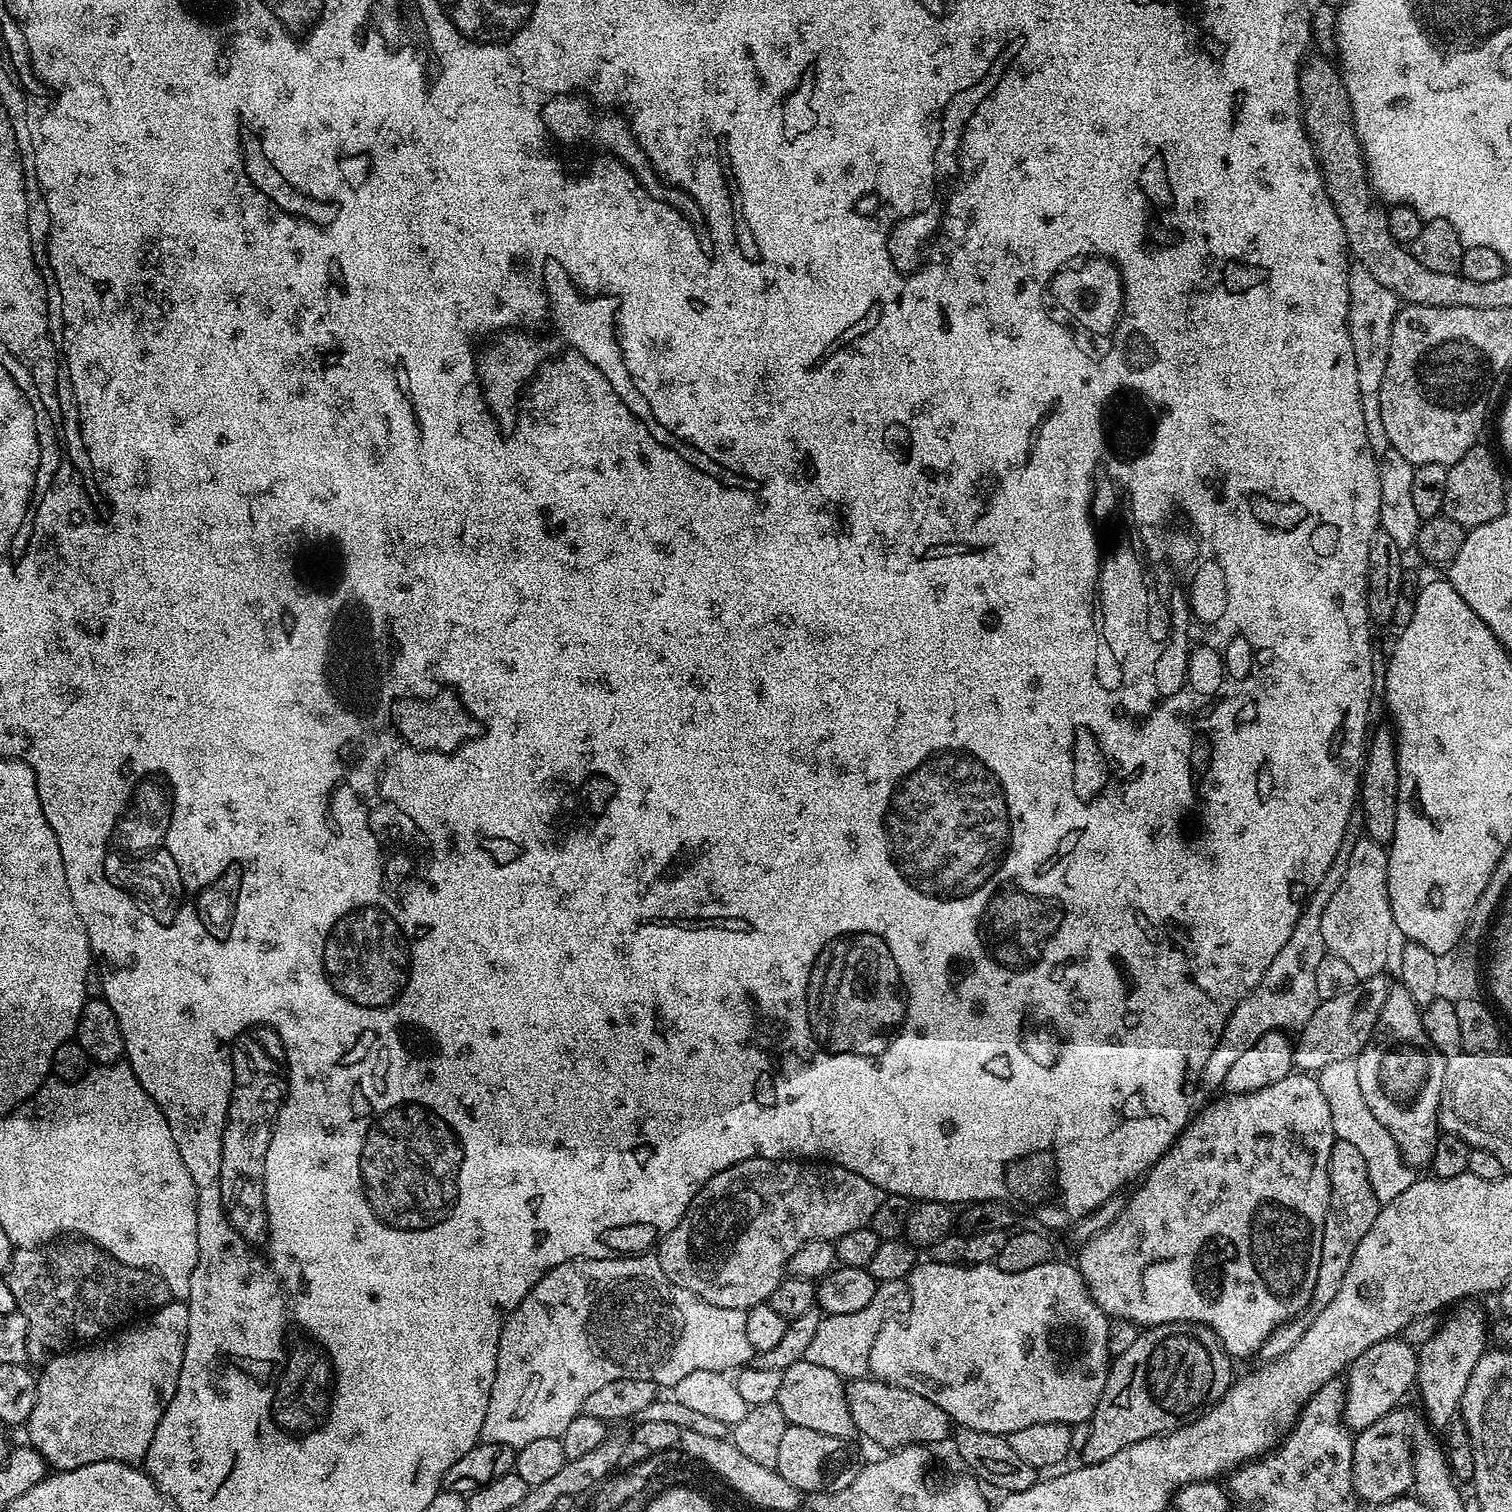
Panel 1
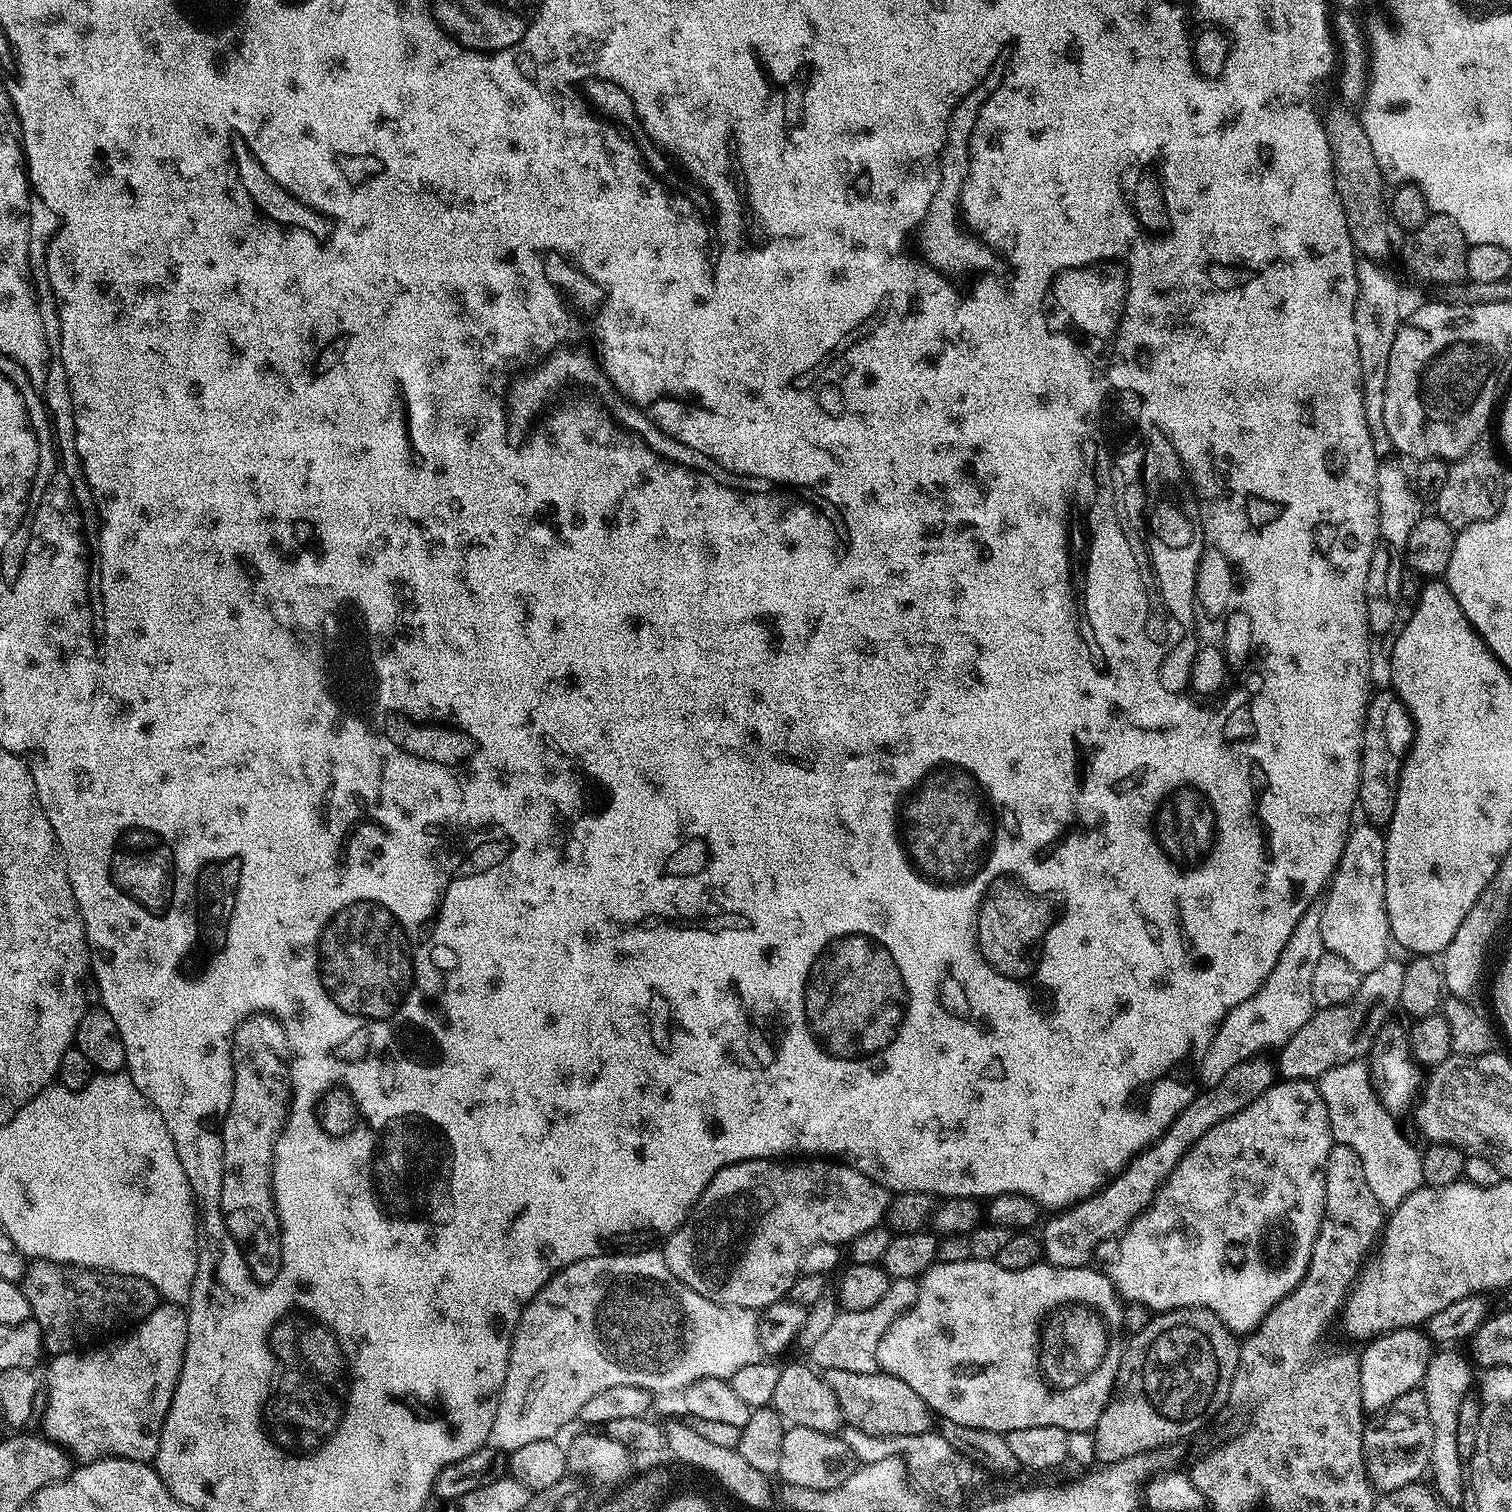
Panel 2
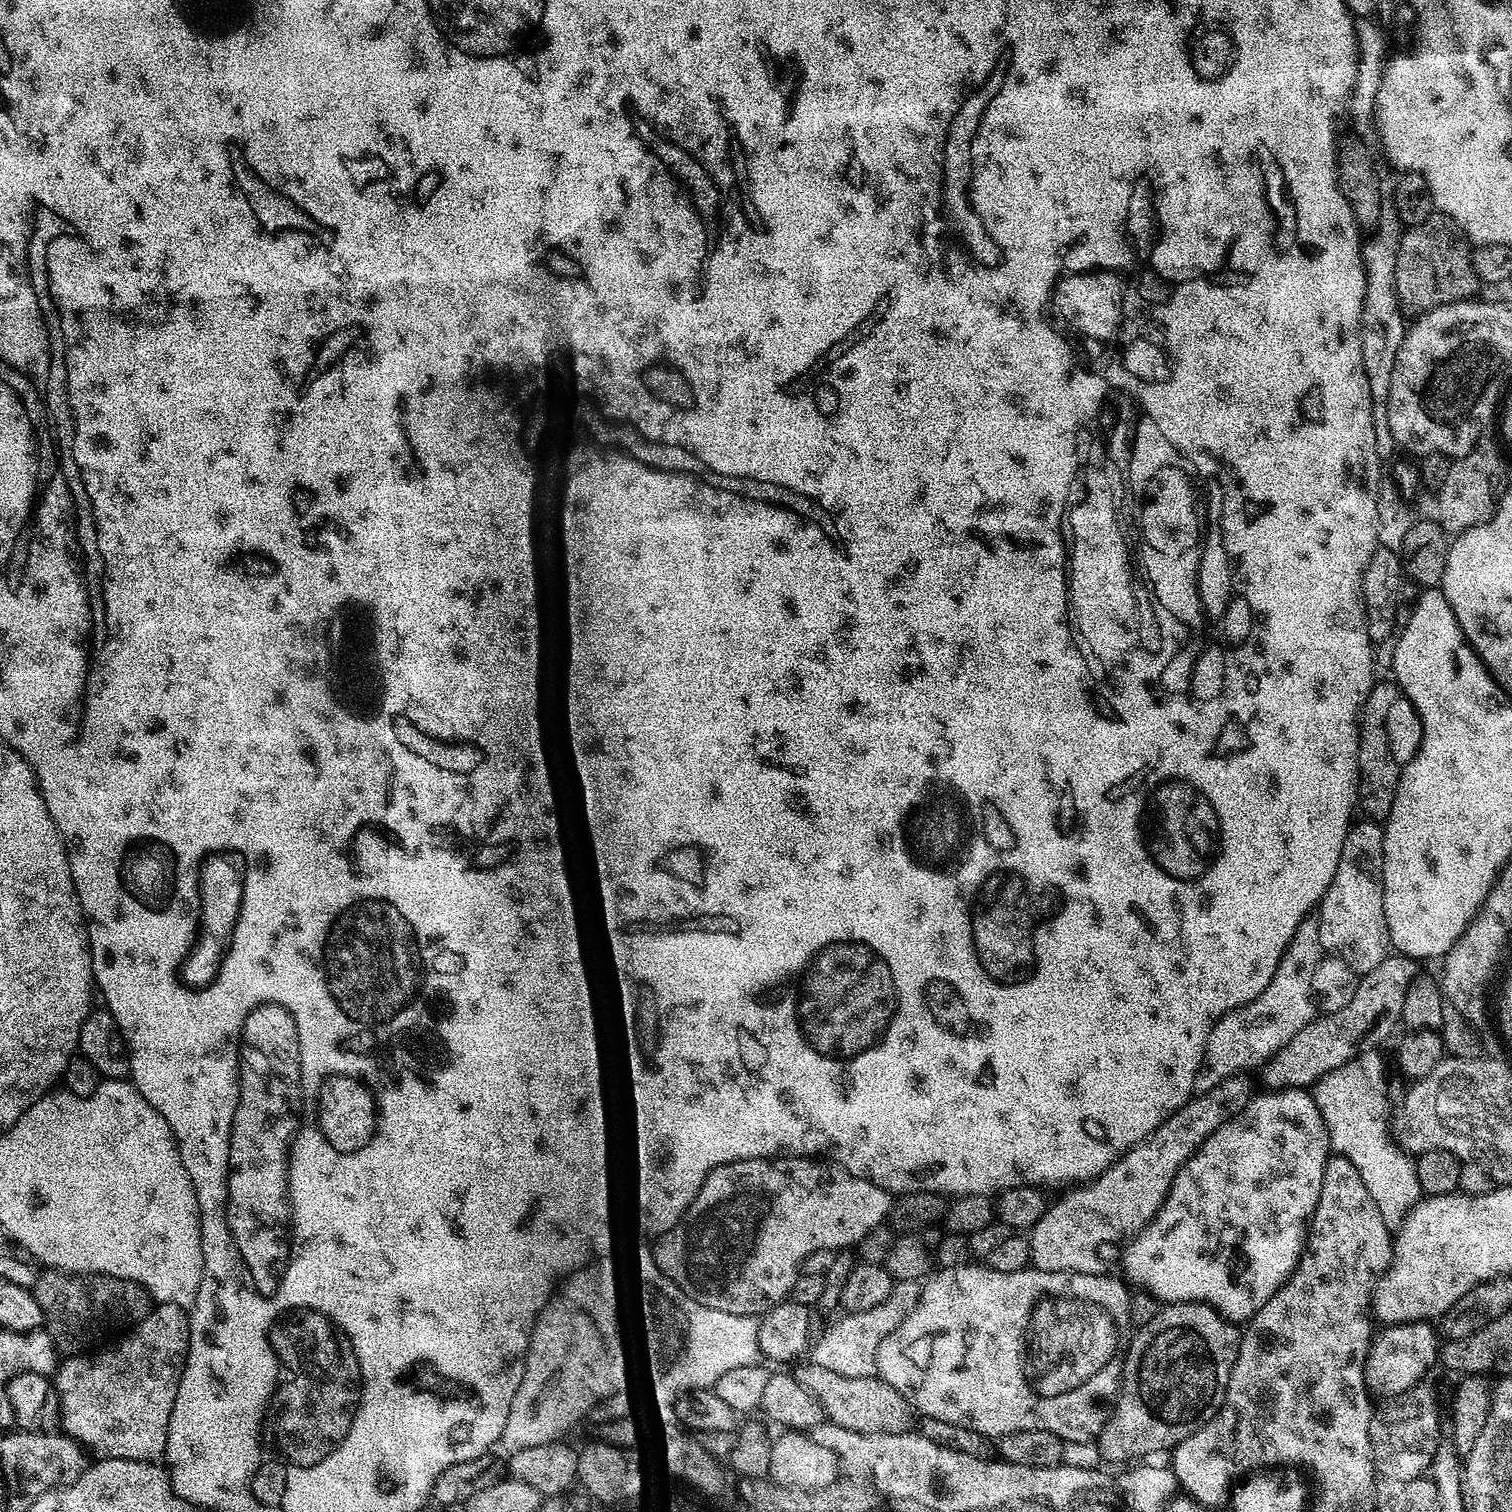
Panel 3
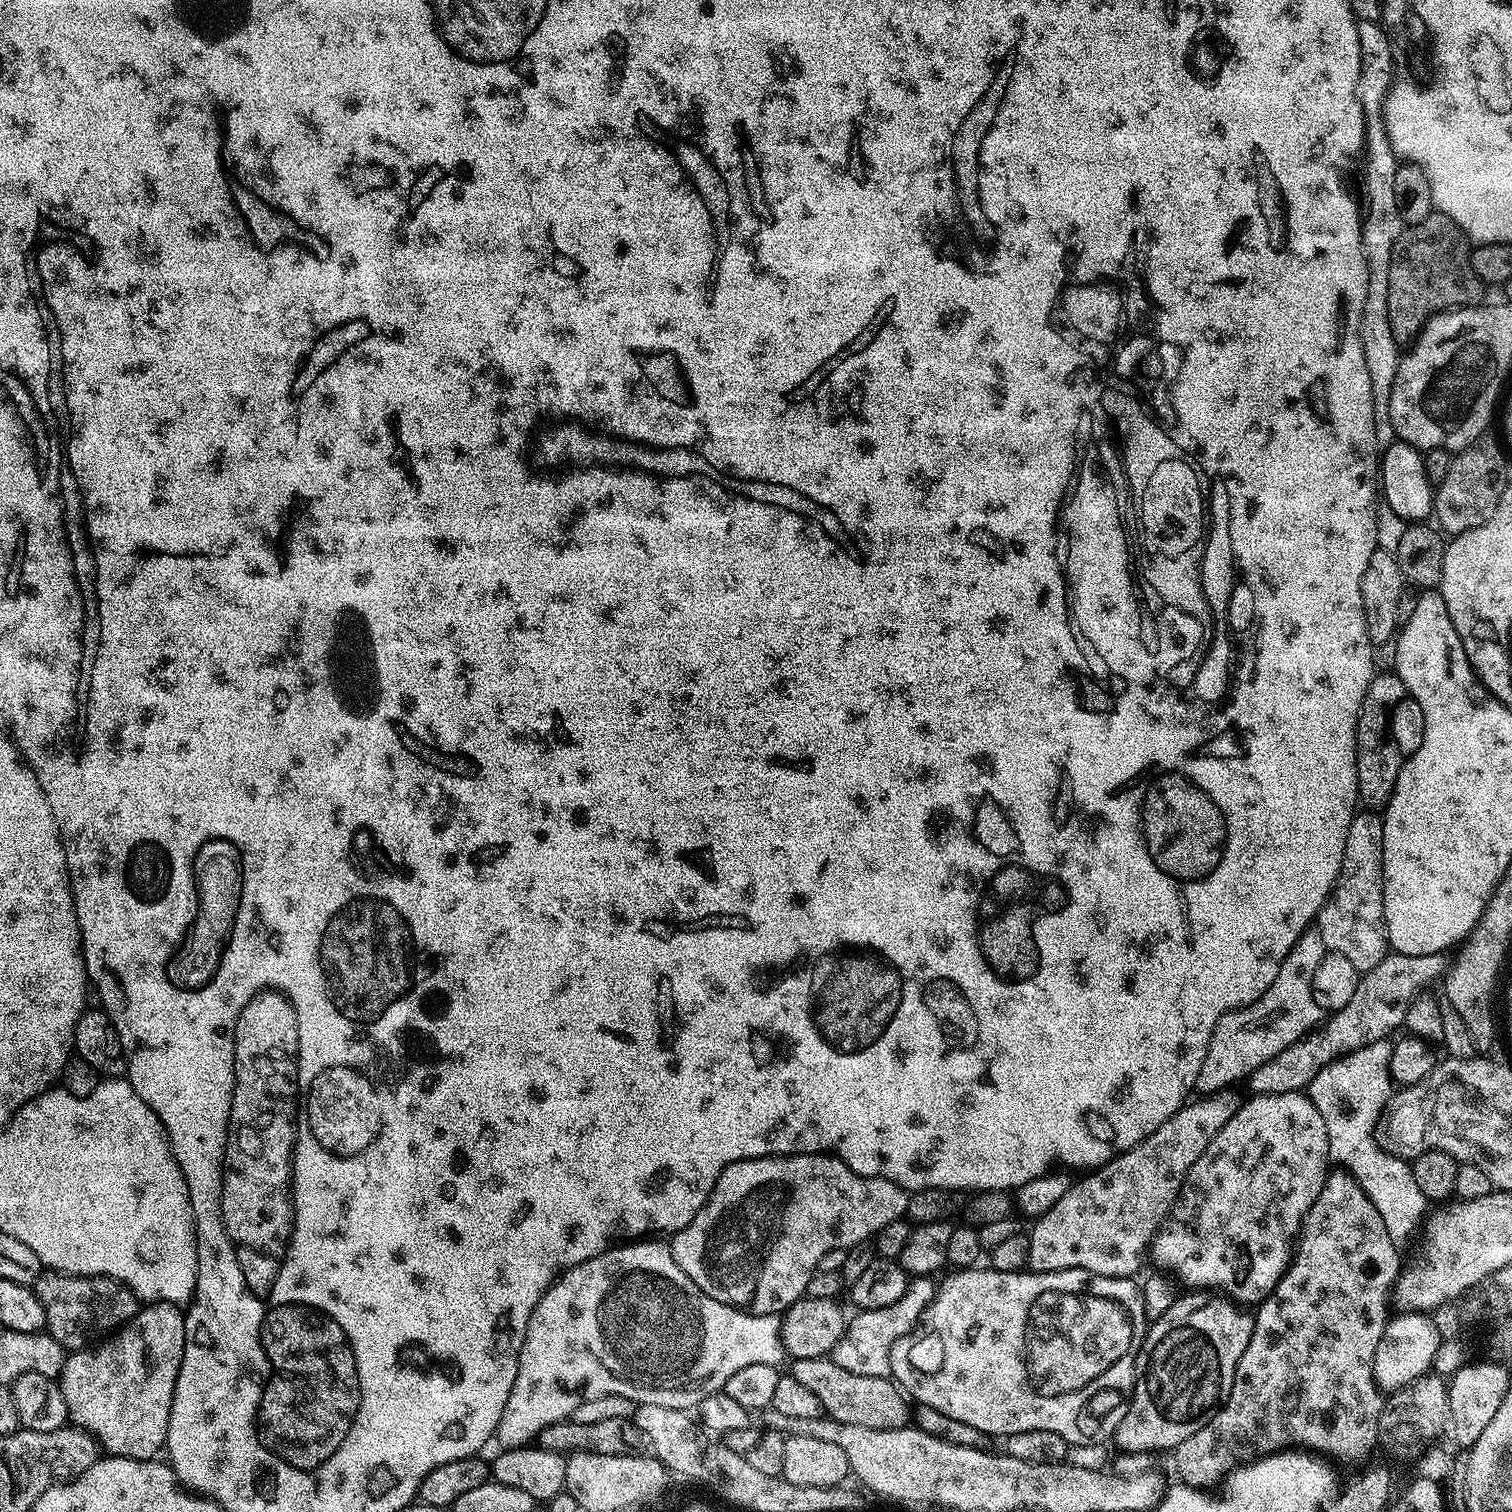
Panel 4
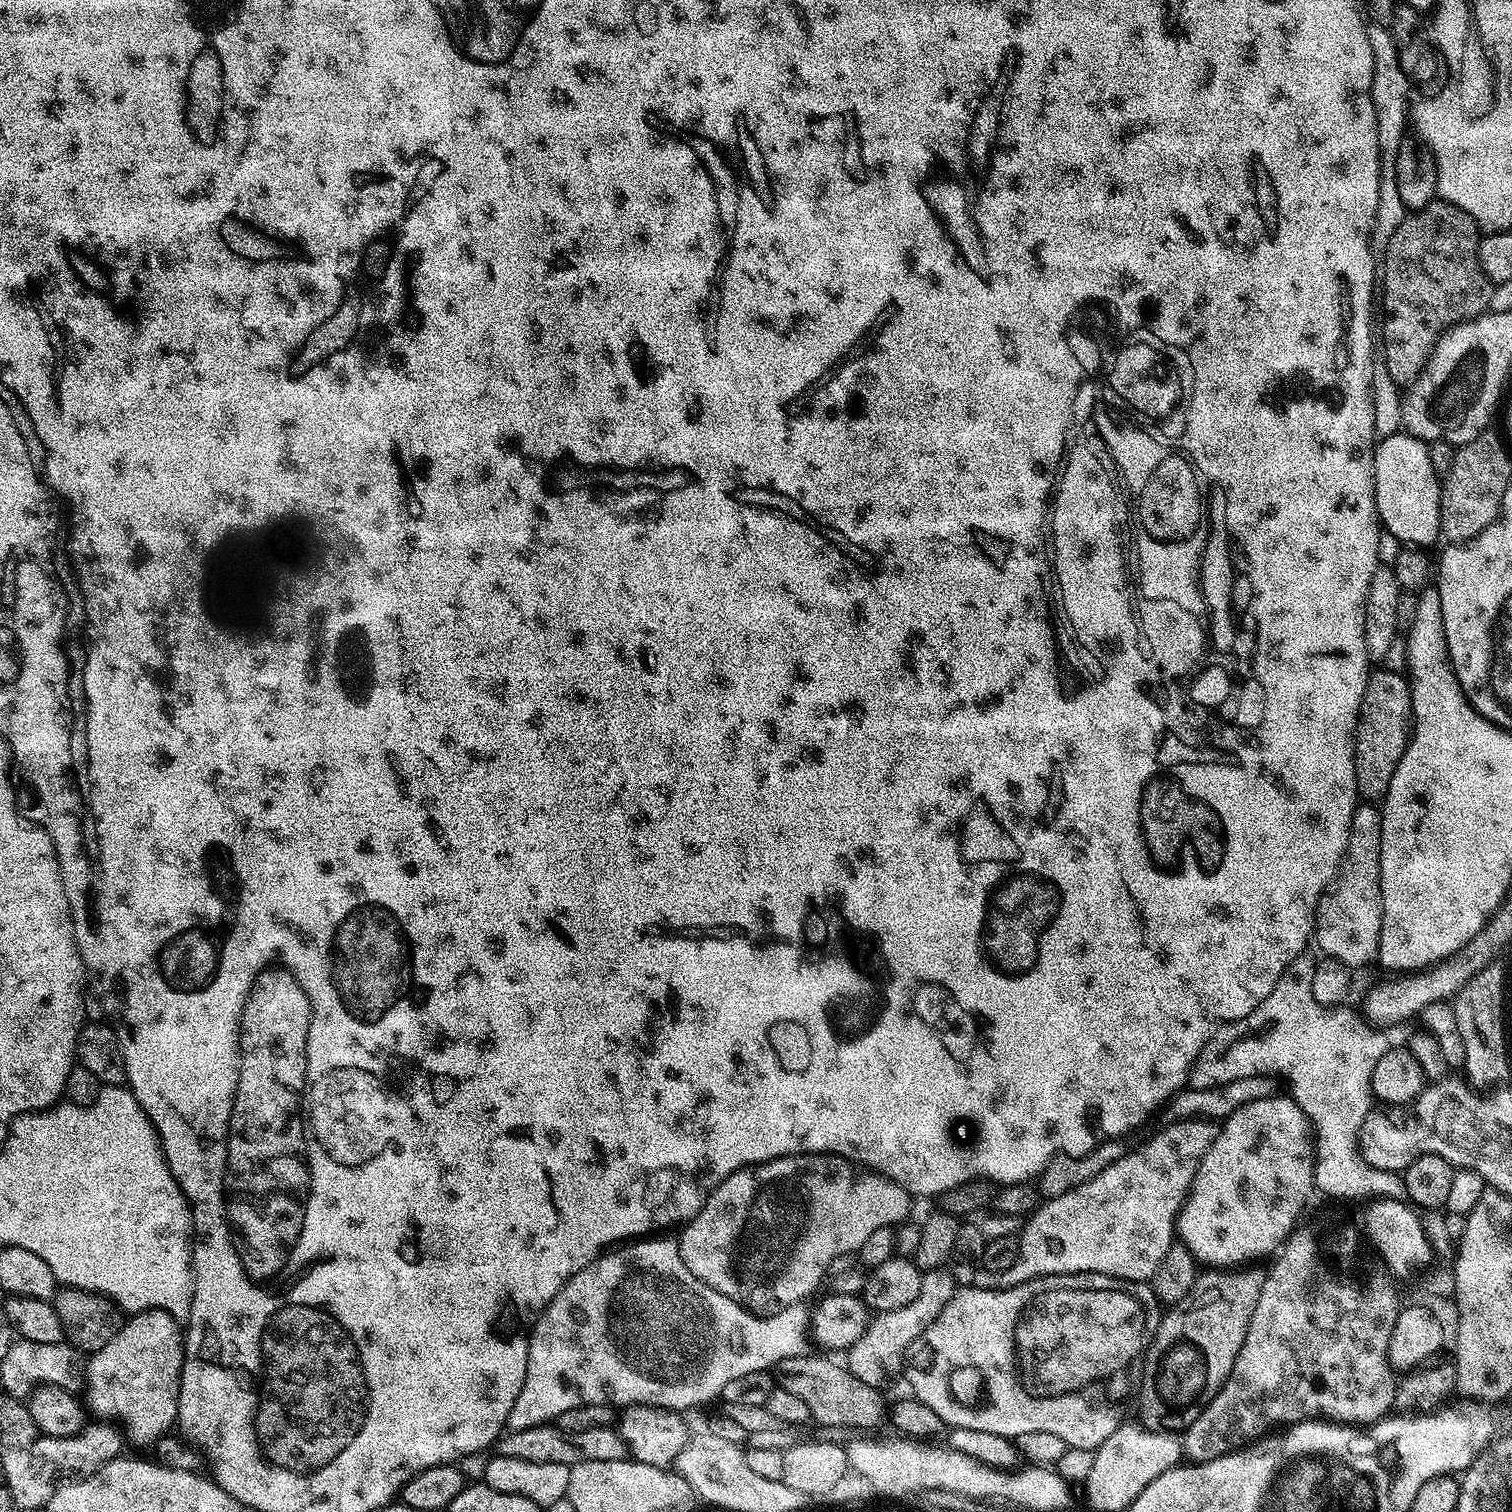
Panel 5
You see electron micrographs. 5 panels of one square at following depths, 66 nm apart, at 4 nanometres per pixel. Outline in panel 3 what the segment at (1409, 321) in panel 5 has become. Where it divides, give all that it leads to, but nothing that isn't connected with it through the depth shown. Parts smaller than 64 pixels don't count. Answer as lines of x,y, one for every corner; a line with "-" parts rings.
1433,214
1426,222
1408,228
1396,250
1396,295
1405,305
1417,304
1420,310
1437,308
1454,300
1475,297
1482,285
1474,274
1470,241
1449,216

